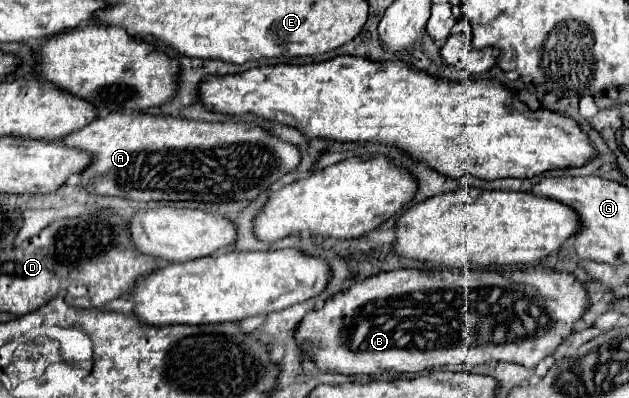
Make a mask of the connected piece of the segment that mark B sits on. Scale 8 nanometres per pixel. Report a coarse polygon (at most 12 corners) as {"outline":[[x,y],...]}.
{"outline":[[544,266],[394,270],[294,330],[322,372],[536,366],[588,308]]}

